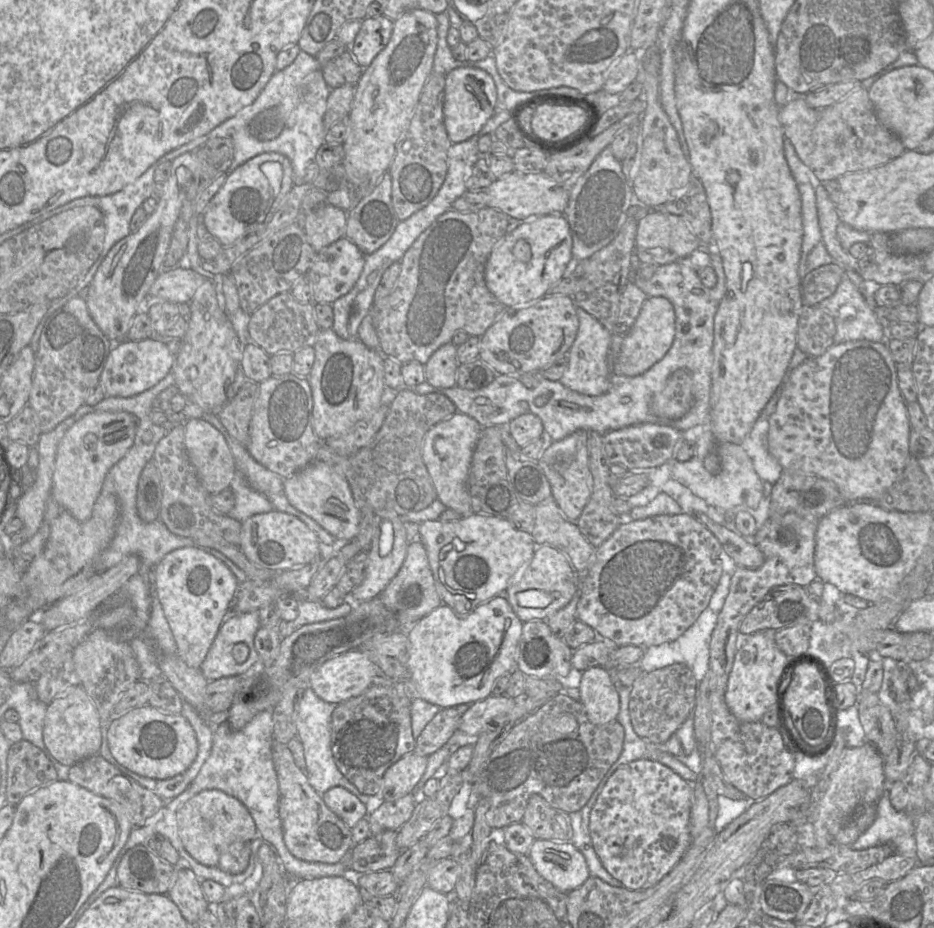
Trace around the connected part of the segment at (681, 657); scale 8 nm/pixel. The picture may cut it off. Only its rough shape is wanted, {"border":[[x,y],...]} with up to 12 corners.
{"border":[[737,565],[723,573],[706,609],[675,640],[648,647],[642,672],[675,663],[698,683],[709,671],[710,640]]}

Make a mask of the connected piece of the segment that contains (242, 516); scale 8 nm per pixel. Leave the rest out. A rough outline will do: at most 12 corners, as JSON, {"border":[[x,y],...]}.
{"border":[[237,470],[229,489],[235,504],[226,515],[241,523],[274,509]]}

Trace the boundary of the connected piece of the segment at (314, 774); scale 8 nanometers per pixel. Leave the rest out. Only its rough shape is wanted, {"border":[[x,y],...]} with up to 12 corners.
{"border":[[310,687],[297,705],[297,738],[309,784],[320,795],[345,783],[368,815],[385,800],[360,793],[331,751],[335,705]]}

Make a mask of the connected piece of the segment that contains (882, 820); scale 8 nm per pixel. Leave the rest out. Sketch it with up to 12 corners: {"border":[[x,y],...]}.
{"border":[[890,789],[877,802],[873,824],[855,850],[888,844],[894,854],[916,857],[910,814],[896,810]]}

